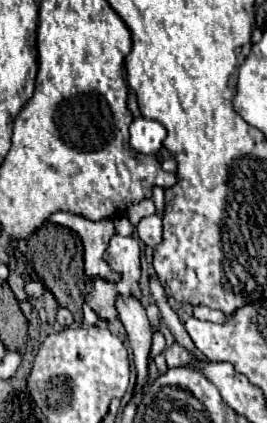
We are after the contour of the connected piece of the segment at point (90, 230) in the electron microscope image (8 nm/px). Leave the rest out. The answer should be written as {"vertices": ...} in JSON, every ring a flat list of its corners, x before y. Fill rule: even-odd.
{"vertices":[[54,213,50,219,50,223,68,227,72,231,76,231,84,243,84,271,86,271,86,279,104,279,110,283,118,283,122,277,120,273,116,273,104,259,106,247,114,235,114,223,112,221,86,221,84,217,74,217,72,213]]}

